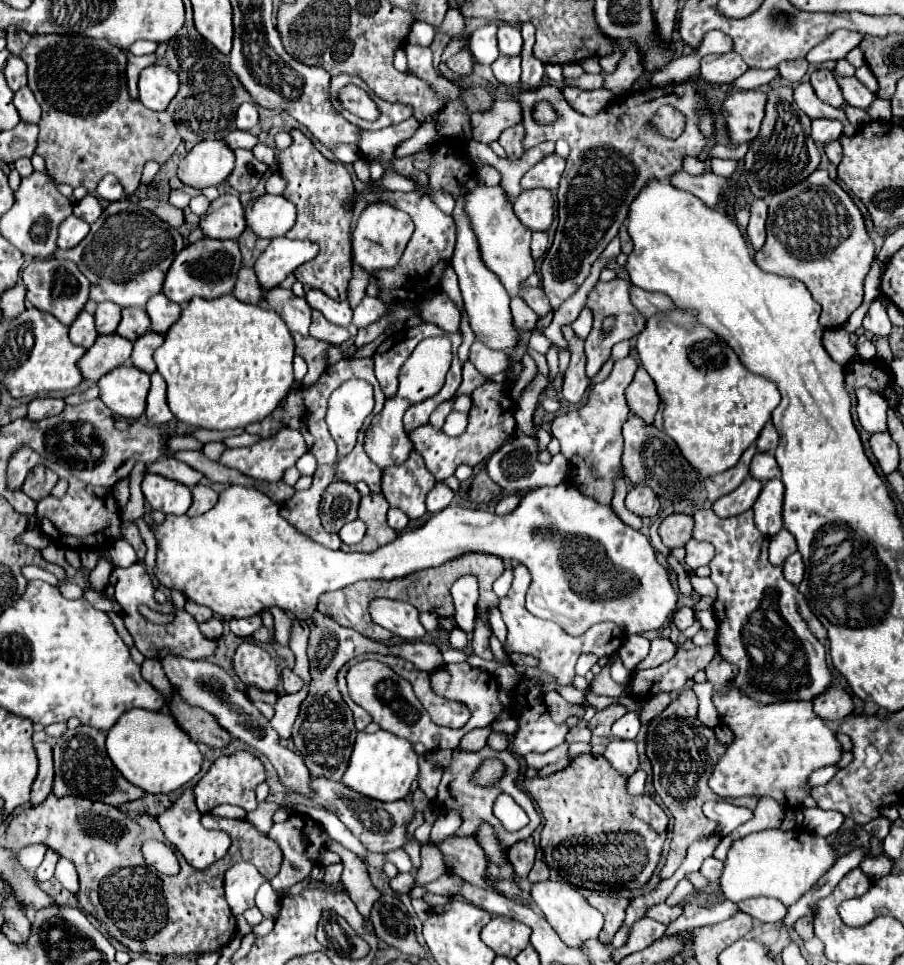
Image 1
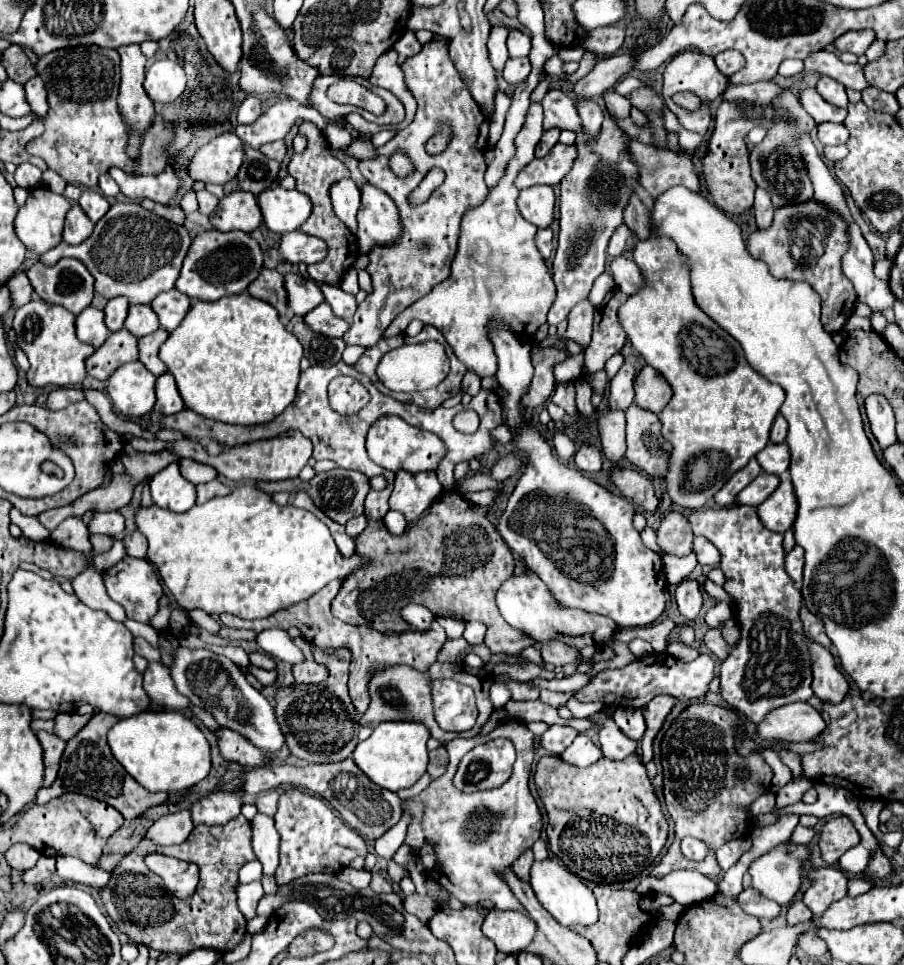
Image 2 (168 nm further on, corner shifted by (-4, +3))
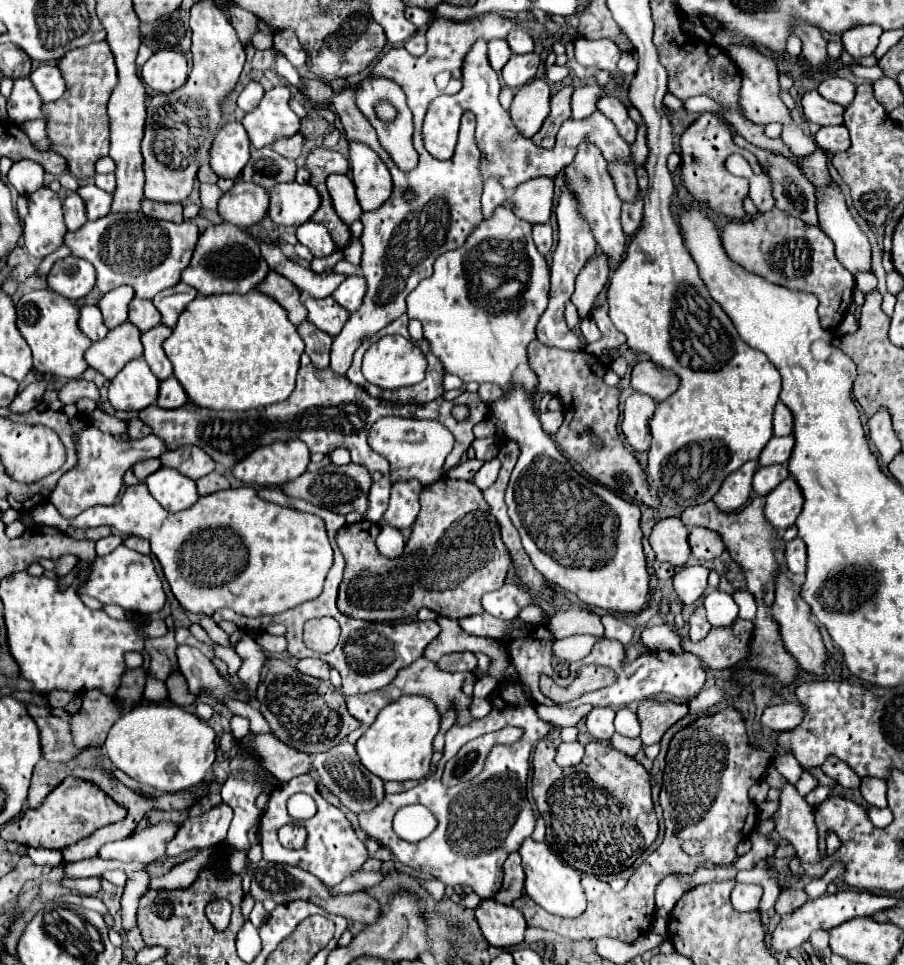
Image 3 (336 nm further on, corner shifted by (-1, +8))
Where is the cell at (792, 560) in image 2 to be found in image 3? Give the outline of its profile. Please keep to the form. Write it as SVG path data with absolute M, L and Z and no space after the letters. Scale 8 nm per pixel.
M795 537L793 541L789 541L785 545L785 565L791 573L803 575L805 573L805 561L807 561L805 543L799 537Z

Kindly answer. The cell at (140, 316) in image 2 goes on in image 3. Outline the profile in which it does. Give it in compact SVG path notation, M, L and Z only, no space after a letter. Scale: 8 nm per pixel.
M135 297L129 303L129 323L133 323L139 331L149 331L151 327L161 323L161 313L151 301Z

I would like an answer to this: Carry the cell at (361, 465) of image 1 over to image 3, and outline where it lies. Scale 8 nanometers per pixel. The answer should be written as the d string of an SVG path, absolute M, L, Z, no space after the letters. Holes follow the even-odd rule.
M313 365L301 367L299 377L297 377L297 387L293 395L277 405L261 407L261 409L251 409L251 411L213 411L213 409L203 409L199 405L193 405L187 401L179 409L161 409L157 405L149 405L147 409L139 411L139 419L143 419L157 437L161 437L169 449L177 449L185 443L201 447L213 461L225 465L231 469L239 459L249 455L253 449L261 445L269 445L277 439L287 441L287 439L301 439L307 443L311 453L331 453L337 447L343 447L351 453L351 461L365 465L369 471L381 471L383 478L380 482L374 482L368 493L369 509L365 513L367 521L381 523L381 517L387 509L387 501L390 498L391 481L390 481L390 464L387 459L371 451L367 445L367 429L379 419L387 415L407 415L407 417L417 417L417 419L435 419L443 423L455 437L455 447L449 453L445 465L443 465L443 475L447 475L449 469L453 469L463 453L471 447L473 443L473 425L487 419L489 407L479 399L477 393L461 393L453 401L445 401L443 397L425 403L425 405L399 405L399 403L389 403L377 397L371 397L363 387L351 383L345 375L337 375L331 369L315 369ZM463 403L469 405L471 415L469 419L457 423L451 417L451 407Z

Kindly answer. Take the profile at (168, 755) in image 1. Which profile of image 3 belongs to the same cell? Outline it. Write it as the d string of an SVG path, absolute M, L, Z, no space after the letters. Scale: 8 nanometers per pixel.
M141 703L113 723L105 739L105 751L111 763L131 779L159 791L177 793L203 781L215 761L217 745L215 731L183 707L173 703Z

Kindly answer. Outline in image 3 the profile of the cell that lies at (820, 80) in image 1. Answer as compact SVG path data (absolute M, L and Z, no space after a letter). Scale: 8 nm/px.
M829 77L819 85L819 93L829 101L847 107L855 97L855 85L843 77Z

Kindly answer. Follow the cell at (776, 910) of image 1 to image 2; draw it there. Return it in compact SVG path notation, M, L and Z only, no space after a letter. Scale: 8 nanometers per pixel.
M746 888L738 894L738 904L740 908L756 918L776 918L780 914L780 906L776 906L776 902L764 898L758 890L754 888Z

